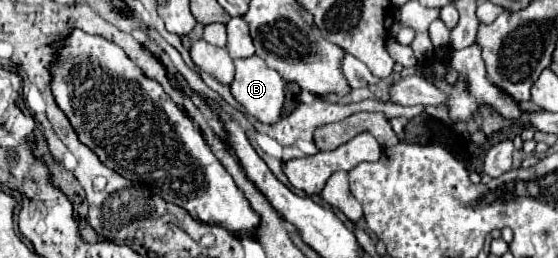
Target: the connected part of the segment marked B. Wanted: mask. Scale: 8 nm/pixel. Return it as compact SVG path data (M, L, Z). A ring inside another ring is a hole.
M256 55L234 63L236 77L230 85L234 99L260 123L276 123L284 105L284 79Z

